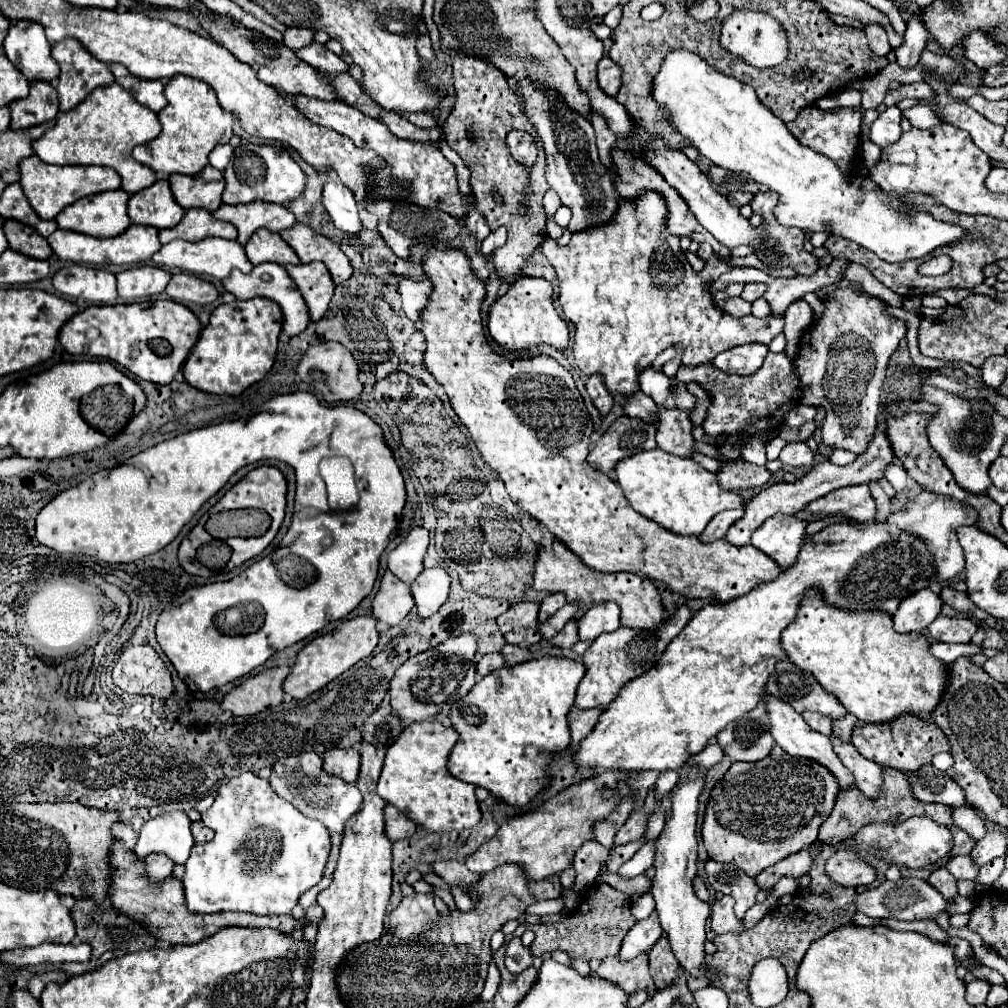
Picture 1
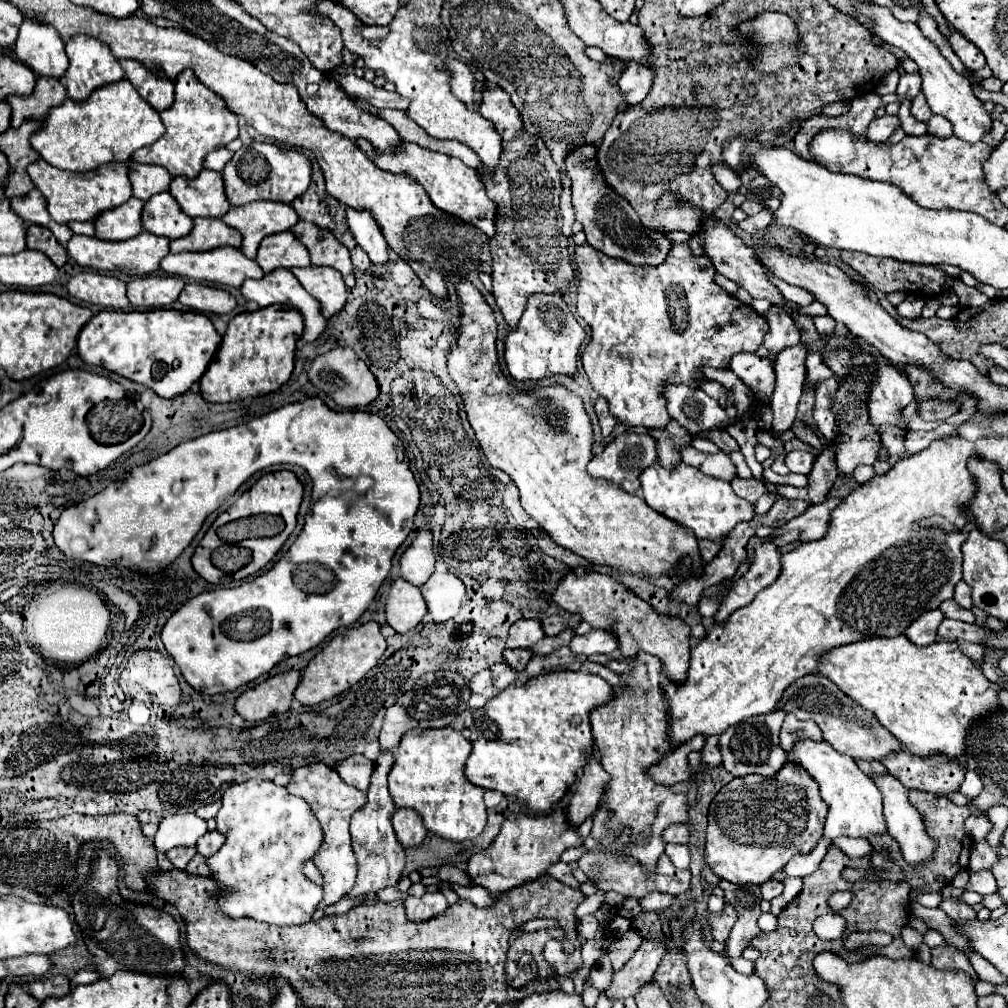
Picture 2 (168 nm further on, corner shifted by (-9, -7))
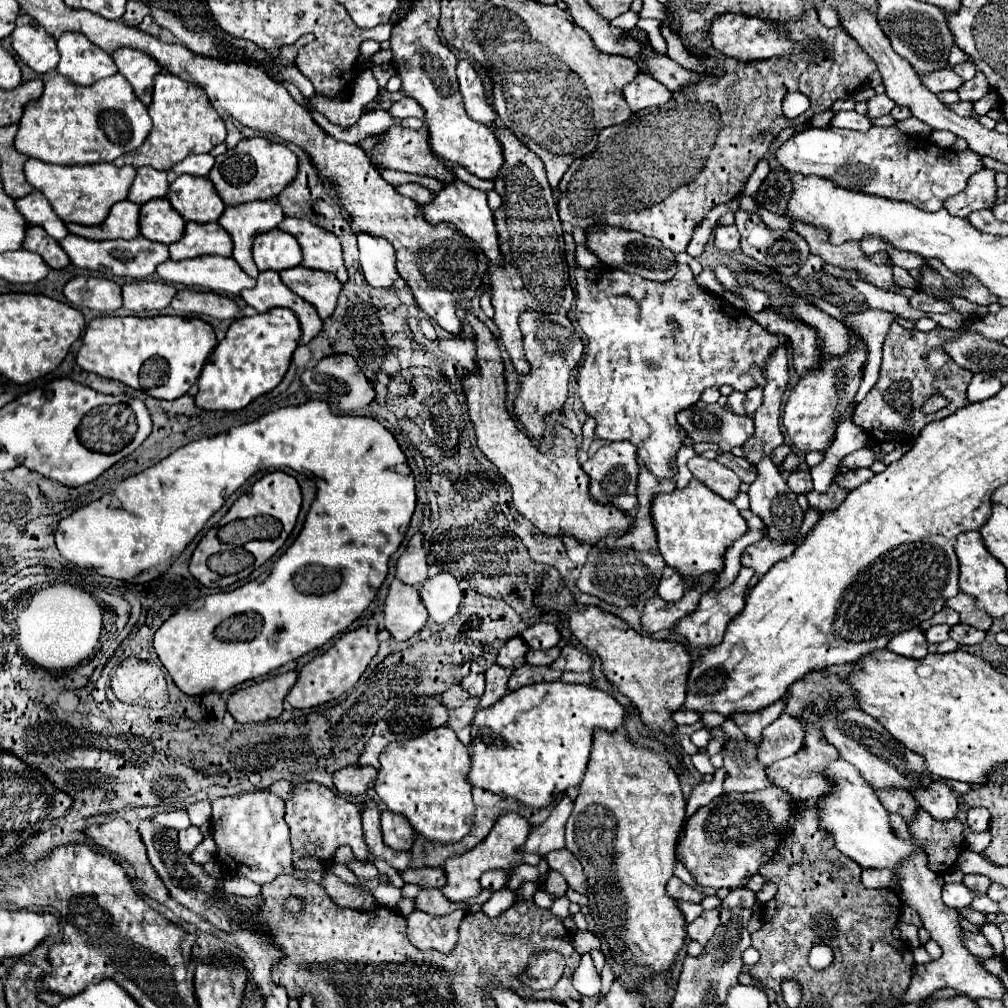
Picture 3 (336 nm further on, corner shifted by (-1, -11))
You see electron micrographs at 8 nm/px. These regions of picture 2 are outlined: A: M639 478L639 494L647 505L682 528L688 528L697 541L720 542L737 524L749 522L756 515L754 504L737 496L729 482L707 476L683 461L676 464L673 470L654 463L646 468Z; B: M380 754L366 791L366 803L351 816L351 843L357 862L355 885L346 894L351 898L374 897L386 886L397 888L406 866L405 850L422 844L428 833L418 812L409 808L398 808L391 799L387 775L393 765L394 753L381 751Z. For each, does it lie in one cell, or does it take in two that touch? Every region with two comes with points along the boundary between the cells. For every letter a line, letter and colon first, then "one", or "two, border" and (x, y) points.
A: one
B: two, border (398, 808), (389, 818), (389, 824), (397, 841), (404, 850)

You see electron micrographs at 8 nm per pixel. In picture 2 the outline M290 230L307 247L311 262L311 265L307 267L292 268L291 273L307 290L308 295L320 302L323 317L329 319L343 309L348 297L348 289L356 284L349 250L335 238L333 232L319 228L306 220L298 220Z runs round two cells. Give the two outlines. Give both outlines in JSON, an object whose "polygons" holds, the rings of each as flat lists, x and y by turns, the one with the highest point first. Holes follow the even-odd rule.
{"polygons":[[[298,220,290,230,307,247,311,265,335,268,341,273,345,287,350,289,355,286,356,279,349,250,335,238,333,232,306,220]],[[310,265,292,268,291,273,307,290,308,295,320,302,324,318,331,318,345,306,348,288,345,287,341,273,335,268]]]}

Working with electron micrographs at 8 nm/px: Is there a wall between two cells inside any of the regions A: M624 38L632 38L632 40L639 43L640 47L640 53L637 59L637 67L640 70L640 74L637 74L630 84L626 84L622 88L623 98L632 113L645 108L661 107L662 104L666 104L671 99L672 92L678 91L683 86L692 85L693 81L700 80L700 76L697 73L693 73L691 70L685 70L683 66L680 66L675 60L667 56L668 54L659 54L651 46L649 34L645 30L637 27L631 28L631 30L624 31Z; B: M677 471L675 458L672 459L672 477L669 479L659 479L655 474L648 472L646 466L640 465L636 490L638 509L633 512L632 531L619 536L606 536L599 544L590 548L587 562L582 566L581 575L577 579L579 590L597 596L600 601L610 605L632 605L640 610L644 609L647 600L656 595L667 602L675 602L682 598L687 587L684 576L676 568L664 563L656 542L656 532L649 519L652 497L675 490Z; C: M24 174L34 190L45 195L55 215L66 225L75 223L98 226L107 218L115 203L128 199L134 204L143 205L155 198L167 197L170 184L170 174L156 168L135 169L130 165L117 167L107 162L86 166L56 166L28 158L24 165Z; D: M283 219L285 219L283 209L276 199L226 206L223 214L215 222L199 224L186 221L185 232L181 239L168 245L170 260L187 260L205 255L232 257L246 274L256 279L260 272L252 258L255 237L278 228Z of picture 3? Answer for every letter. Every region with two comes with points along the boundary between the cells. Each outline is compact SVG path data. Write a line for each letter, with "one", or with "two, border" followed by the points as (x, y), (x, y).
A: two, border (640, 73), (644, 72), (652, 76), (671, 93)
B: two, border (665, 564), (656, 588), (657, 594)
C: two, border (136, 169), (126, 195), (127, 198)
D: two, border (217, 221), (230, 237), (233, 245), (232, 256)

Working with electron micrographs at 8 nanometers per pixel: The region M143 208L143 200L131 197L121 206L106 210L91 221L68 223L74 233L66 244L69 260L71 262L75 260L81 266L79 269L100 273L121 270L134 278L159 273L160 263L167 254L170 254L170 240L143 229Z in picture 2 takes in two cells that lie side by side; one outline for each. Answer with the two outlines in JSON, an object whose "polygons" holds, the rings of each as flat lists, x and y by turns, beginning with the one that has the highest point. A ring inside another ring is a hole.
{"polygons":[[[131,197,127,202,106,210,91,221,68,223,74,234,99,238,108,241,122,241,134,238,141,233,144,201]],[[142,229,134,238,122,241,108,241,99,238,74,234,66,244,68,257,71,262,75,260,79,269,94,270,100,273,121,270,132,277,146,277,146,275,160,272,160,263,170,254,170,240,165,236,156,236]]]}

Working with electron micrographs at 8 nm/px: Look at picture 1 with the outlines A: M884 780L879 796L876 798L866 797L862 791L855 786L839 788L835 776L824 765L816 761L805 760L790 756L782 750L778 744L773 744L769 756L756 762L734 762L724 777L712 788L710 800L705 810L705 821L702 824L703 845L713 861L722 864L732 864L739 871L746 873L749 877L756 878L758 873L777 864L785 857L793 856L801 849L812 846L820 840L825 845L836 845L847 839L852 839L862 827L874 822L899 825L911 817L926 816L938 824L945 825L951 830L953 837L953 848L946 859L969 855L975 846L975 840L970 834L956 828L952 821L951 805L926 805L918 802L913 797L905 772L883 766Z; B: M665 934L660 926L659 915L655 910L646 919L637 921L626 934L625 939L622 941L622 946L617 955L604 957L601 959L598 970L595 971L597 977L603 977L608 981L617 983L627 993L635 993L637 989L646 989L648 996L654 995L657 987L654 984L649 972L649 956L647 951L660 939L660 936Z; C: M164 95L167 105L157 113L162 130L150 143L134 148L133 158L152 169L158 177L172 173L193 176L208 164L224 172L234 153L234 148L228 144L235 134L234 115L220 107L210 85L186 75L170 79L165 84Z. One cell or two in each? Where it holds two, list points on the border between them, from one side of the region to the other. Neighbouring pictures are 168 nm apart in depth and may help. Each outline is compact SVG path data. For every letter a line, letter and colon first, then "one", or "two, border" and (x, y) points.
A: two, border (839, 788), (833, 808), (819, 827), (818, 839)
B: two, border (646, 952), (640, 952), (629, 959), (620, 959), (617, 953)
C: two, border (227, 144), (218, 144), (209, 153), (209, 163)

